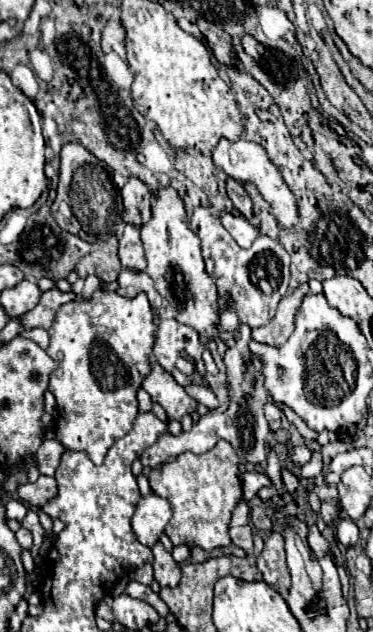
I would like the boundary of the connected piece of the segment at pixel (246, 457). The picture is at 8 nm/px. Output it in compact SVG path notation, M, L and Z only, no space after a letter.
M241 326L235 336L235 346L229 346L223 356L229 384L229 408L225 412L213 410L207 416L201 416L199 422L189 432L181 432L179 436L171 436L169 432L163 434L159 442L155 442L151 448L143 452L143 466L159 466L161 462L167 462L169 458L175 458L187 450L193 454L209 452L209 448L213 448L213 444L217 444L219 438L231 444L233 452L239 458L239 464L243 464L247 470L261 470L265 466L271 432L263 414L263 406L269 400L269 390L265 388L265 380L261 380L261 376L253 376L253 372L245 368L245 364L253 364L253 360L257 360L257 356L249 352L249 340L251 340L251 328Z

